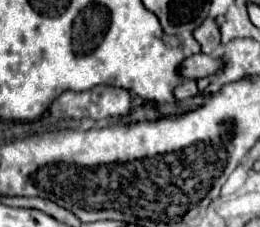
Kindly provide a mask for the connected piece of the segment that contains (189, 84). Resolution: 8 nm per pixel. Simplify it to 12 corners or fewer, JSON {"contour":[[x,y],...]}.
{"contour":[[186,79],[174,89],[176,101],[198,95],[196,81]]}

